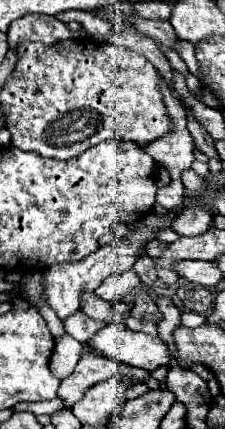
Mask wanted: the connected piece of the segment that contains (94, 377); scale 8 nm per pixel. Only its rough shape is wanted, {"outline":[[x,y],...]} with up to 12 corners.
{"outline":[[84,350],[74,372],[60,382],[58,398],[72,408],[94,384],[116,374],[140,382],[147,370],[106,362]]}

